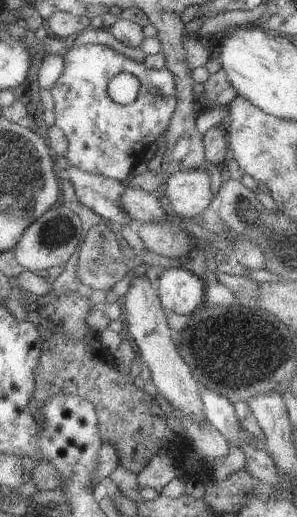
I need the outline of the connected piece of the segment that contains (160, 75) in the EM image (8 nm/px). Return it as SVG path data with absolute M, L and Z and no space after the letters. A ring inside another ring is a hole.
M86 44L75 46L72 50L66 52L64 58L64 72L52 86L50 94L54 97L54 112L56 115L56 124L64 132L68 140L68 150L66 150L66 159L69 165L78 166L86 172L98 174L105 178L115 179L124 182L130 176L130 173L138 164L145 161L145 155L151 144L155 144L160 134L164 134L170 125L174 110L177 106L176 80L174 74L168 68L149 69L144 62L136 62L124 54L118 54L108 46L96 44ZM128 72L138 78L140 82L140 93L134 103L120 105L108 97L107 89L110 80L120 74ZM149 87L156 88L158 94L152 94Z

